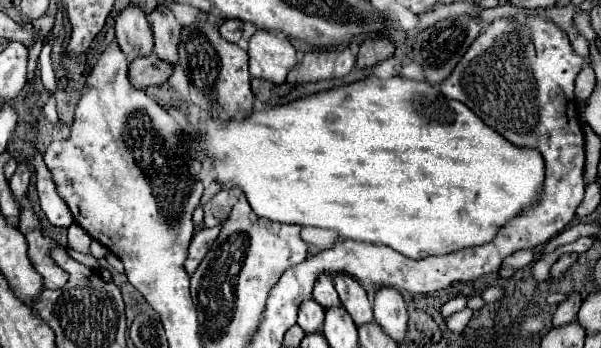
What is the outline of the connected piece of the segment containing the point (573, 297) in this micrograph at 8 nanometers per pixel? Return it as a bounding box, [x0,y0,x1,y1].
[553,292,581,326]

